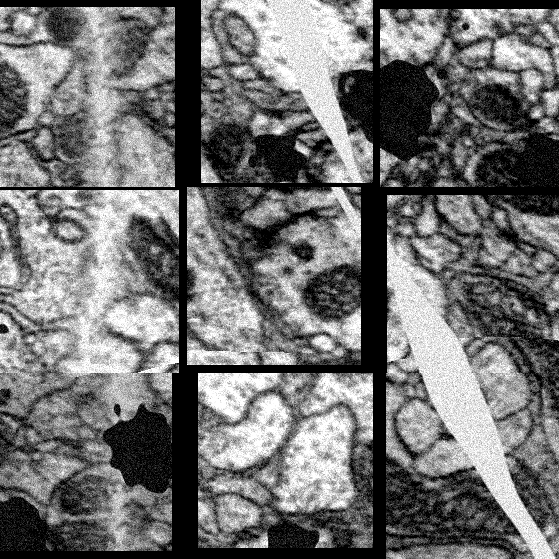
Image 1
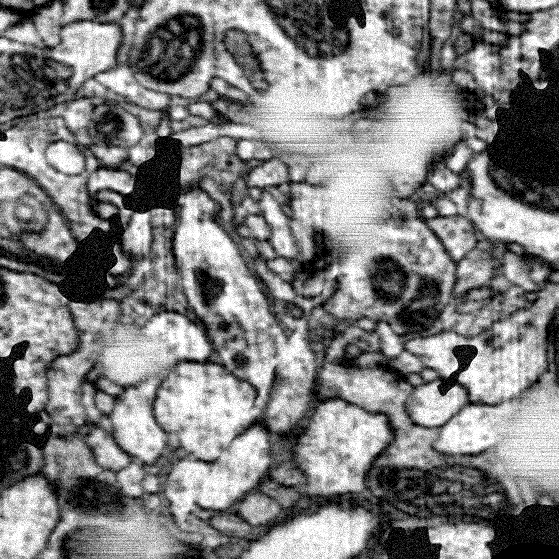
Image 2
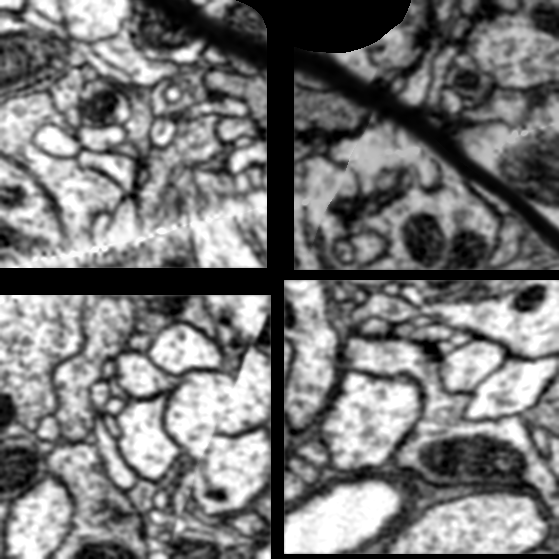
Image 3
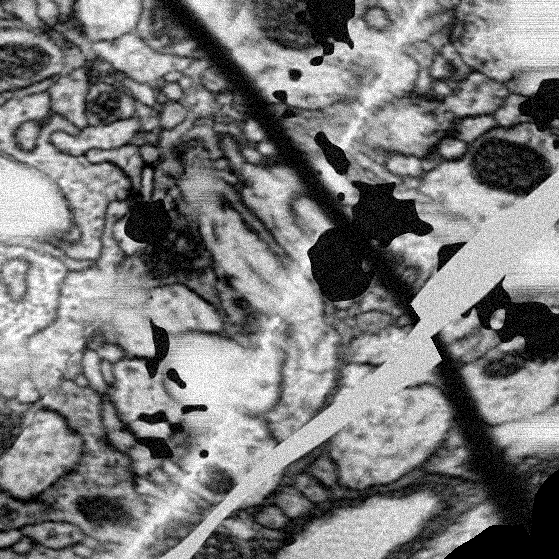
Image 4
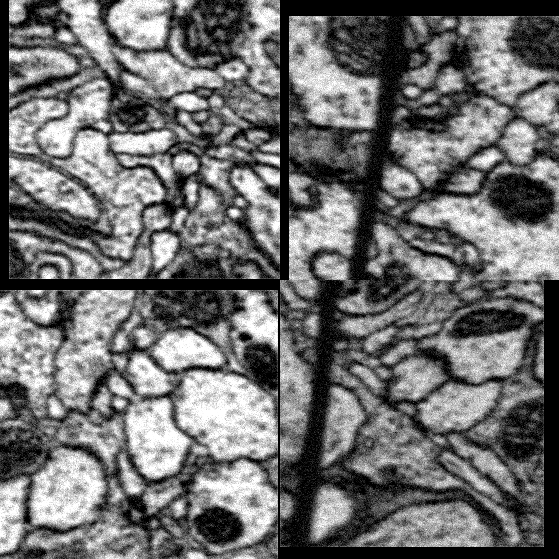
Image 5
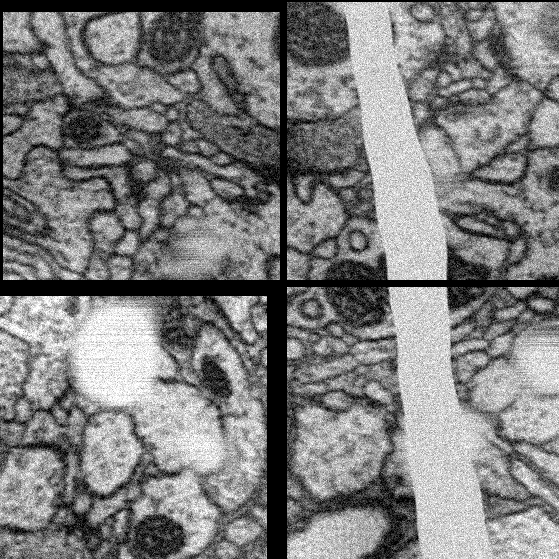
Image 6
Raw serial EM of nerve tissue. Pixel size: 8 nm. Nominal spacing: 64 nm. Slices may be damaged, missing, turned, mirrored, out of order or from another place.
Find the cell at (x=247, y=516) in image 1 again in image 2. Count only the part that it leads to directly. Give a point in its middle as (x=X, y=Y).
(x=258, y=510)

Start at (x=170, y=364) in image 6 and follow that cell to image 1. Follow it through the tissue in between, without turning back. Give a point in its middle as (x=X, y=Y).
(x=143, y=318)

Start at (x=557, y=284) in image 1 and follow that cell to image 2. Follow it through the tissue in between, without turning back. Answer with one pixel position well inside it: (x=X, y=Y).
(x=496, y=367)

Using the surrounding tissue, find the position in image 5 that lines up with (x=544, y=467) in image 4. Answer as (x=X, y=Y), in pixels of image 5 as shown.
(x=528, y=433)

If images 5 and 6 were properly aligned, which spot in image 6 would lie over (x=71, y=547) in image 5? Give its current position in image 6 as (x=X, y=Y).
(x=23, y=555)

